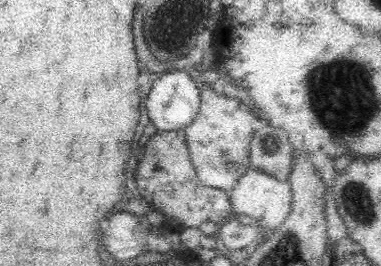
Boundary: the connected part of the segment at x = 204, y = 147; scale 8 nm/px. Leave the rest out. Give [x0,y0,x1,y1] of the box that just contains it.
[183,78,257,193]

